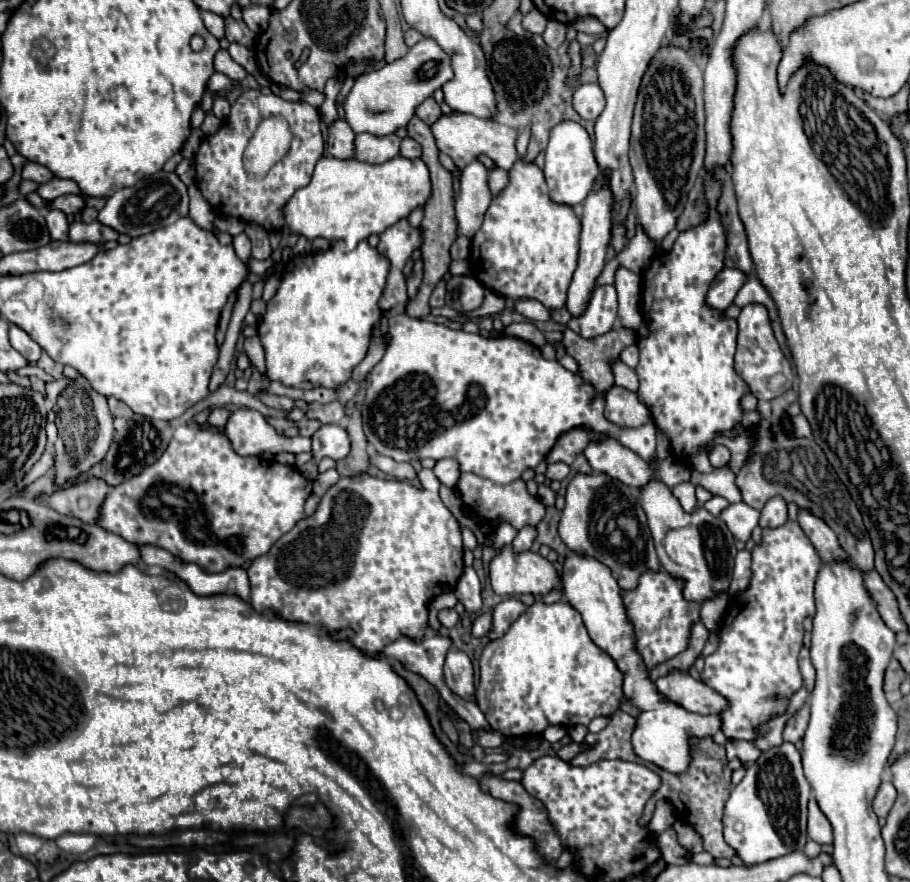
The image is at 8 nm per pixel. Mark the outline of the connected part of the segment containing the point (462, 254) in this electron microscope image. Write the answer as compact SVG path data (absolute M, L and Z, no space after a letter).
M459 236L459 238L453 242L453 246L451 246L451 260L461 260L461 258L467 258L467 256L469 256L469 246L471 246L469 238Z

